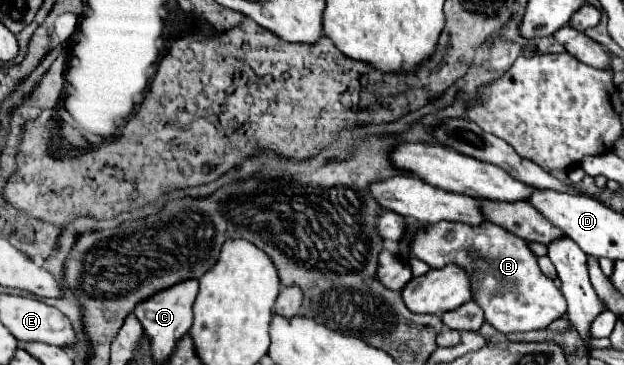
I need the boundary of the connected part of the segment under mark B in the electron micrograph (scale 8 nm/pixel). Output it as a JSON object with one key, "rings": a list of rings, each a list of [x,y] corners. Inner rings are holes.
{"rings":[[[438,222],[416,234],[412,254],[430,268],[444,268],[450,262],[460,264],[472,278],[474,300],[482,306],[486,322],[500,332],[548,328],[550,322],[566,314],[564,296],[554,282],[542,274],[528,244],[492,222],[484,222],[478,228],[462,222]]]}

